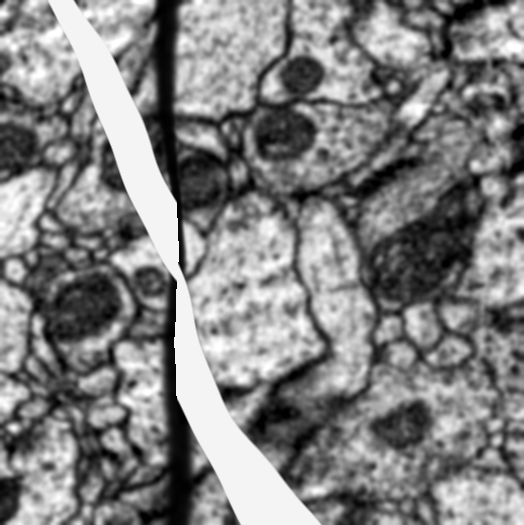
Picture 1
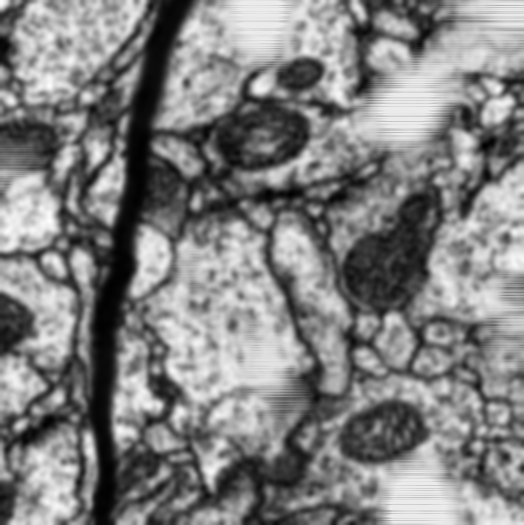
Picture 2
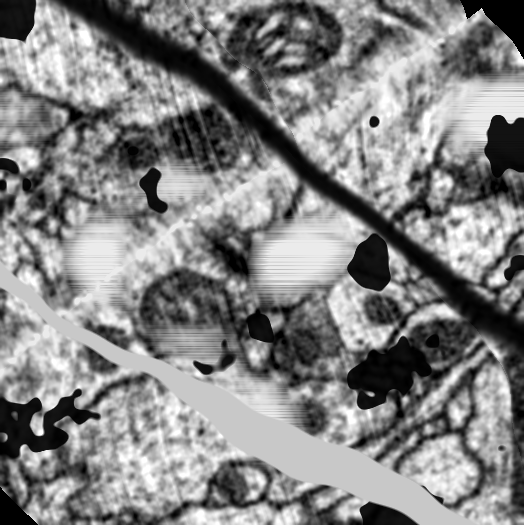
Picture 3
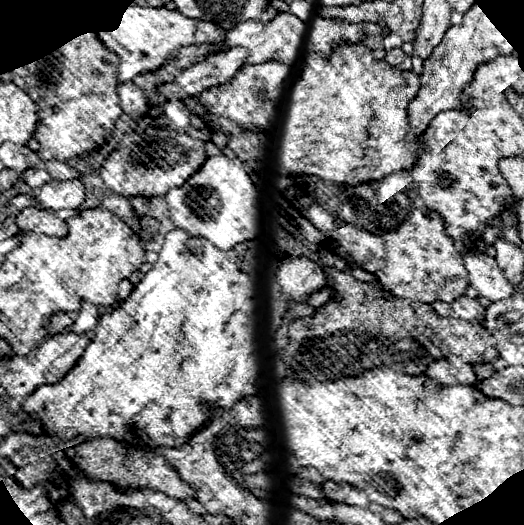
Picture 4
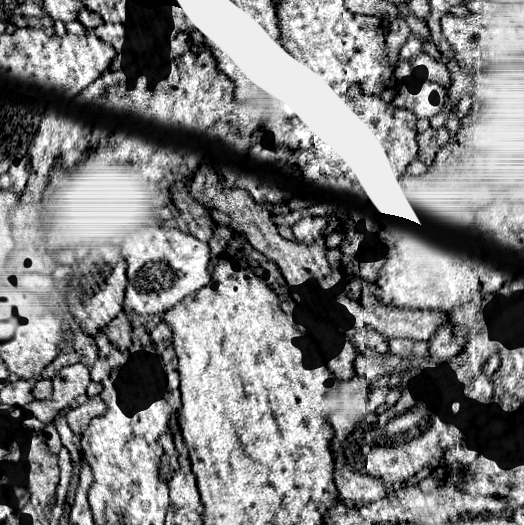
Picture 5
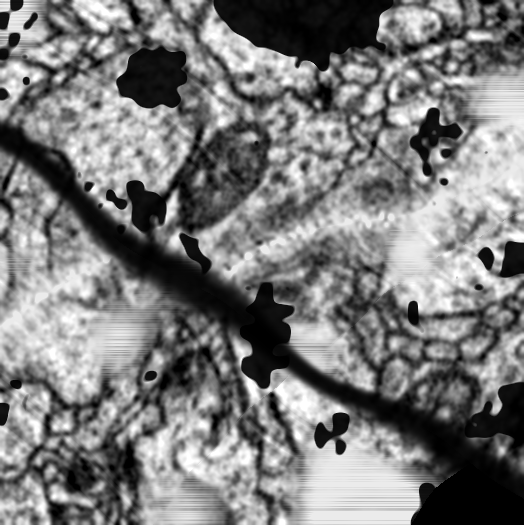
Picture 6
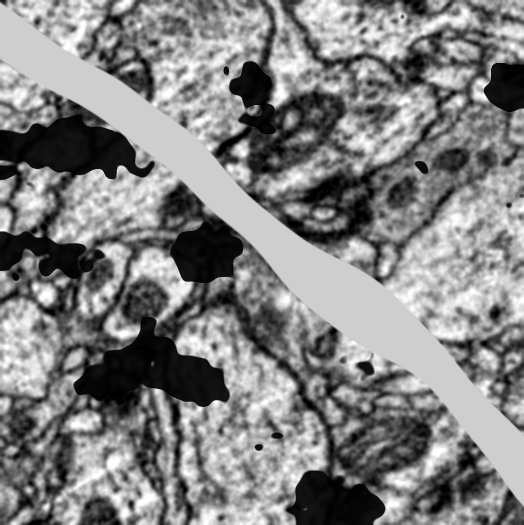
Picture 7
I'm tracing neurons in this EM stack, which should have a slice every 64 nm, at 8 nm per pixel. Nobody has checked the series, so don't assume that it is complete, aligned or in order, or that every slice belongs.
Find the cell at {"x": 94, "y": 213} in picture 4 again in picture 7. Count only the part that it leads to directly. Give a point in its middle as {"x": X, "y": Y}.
{"x": 111, "y": 510}

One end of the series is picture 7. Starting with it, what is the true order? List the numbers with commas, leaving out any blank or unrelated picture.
7, 6, 5, 4, 3, 2, 1

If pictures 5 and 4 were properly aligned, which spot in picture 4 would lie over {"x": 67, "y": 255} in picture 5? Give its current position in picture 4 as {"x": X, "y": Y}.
{"x": 178, "y": 117}

